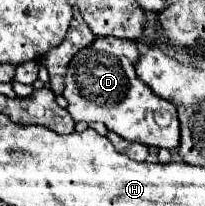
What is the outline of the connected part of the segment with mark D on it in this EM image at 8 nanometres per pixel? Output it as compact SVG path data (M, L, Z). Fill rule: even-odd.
M98 37L88 49L82 49L76 53L76 57L68 65L68 73L64 77L66 89L64 89L64 99L68 101L68 113L72 119L78 121L100 121L108 127L108 131L118 133L120 137L128 139L130 143L142 143L146 147L164 147L172 149L178 147L180 143L180 125L178 125L178 113L174 103L156 97L148 85L144 85L136 77L136 63L138 63L138 47L134 41L124 41L124 39L114 39L114 37Z

